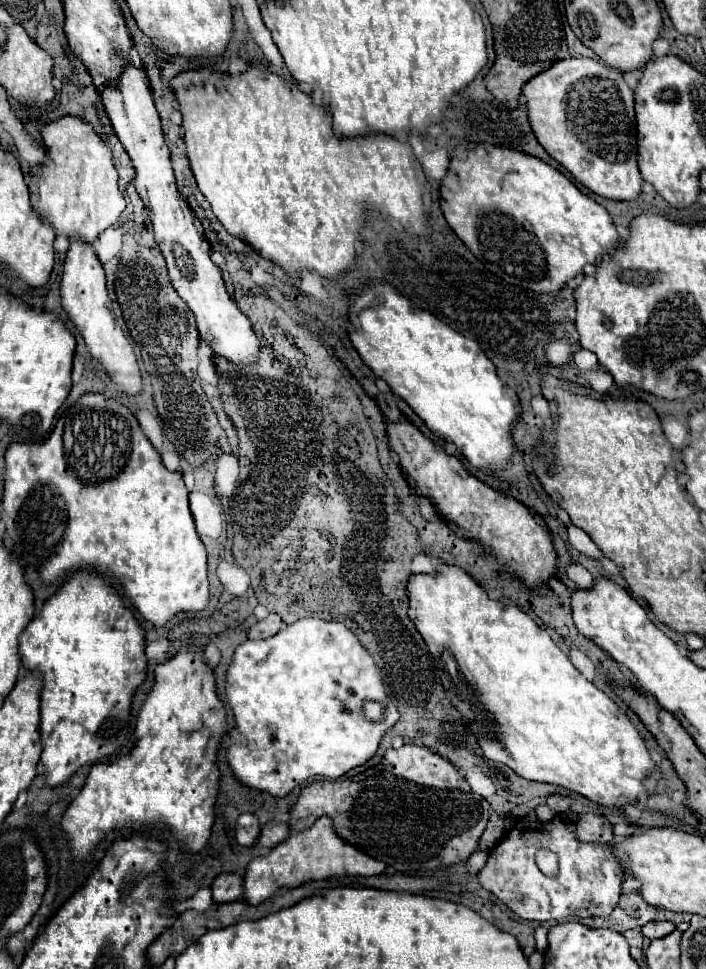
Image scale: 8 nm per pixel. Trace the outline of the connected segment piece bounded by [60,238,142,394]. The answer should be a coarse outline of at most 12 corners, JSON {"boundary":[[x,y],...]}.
{"boundary":[[70,240],[60,294],[92,358],[142,388],[94,248]]}

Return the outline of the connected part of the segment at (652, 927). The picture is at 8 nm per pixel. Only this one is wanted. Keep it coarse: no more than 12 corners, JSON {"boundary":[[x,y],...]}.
{"boundary":[[648,922],[642,934],[650,940],[668,936],[672,922]]}

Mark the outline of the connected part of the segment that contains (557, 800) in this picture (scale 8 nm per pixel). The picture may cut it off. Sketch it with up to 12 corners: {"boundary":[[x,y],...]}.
{"boundary":[[560,794],[548,796],[548,804],[560,814],[570,810],[570,800]]}

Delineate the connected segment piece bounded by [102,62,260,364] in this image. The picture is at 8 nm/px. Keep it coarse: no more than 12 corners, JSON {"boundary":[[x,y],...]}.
{"boundary":[[142,70],[102,102],[136,168],[170,282],[234,364],[260,342],[202,250]]}

